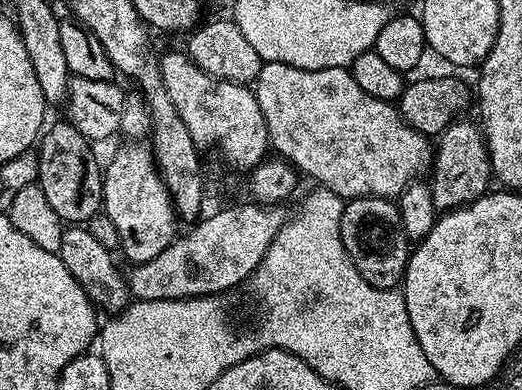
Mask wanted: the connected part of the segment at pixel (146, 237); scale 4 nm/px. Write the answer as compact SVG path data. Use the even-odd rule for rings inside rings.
M125 143L122 149L104 166L102 195L103 211L111 215L115 231L119 231L120 252L129 263L138 265L155 259L178 236L179 218L169 197L169 188L161 178L152 148L145 143Z

